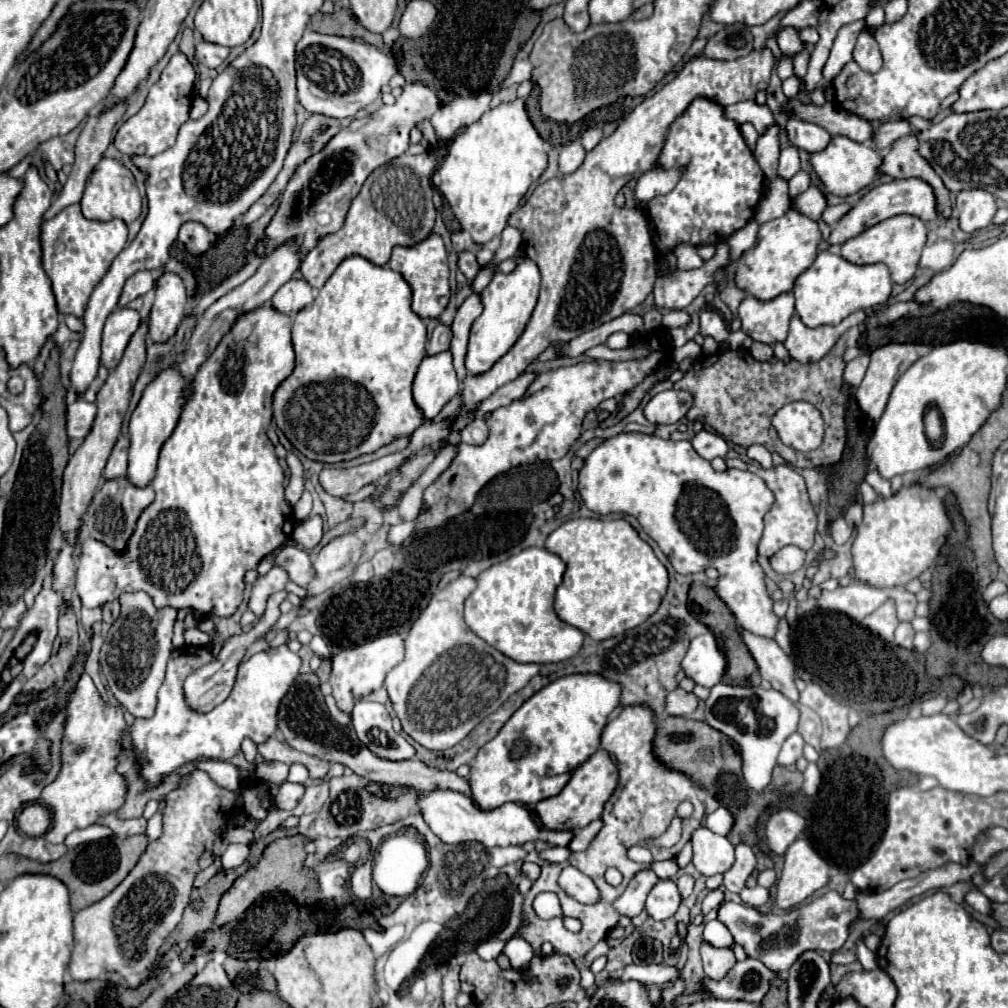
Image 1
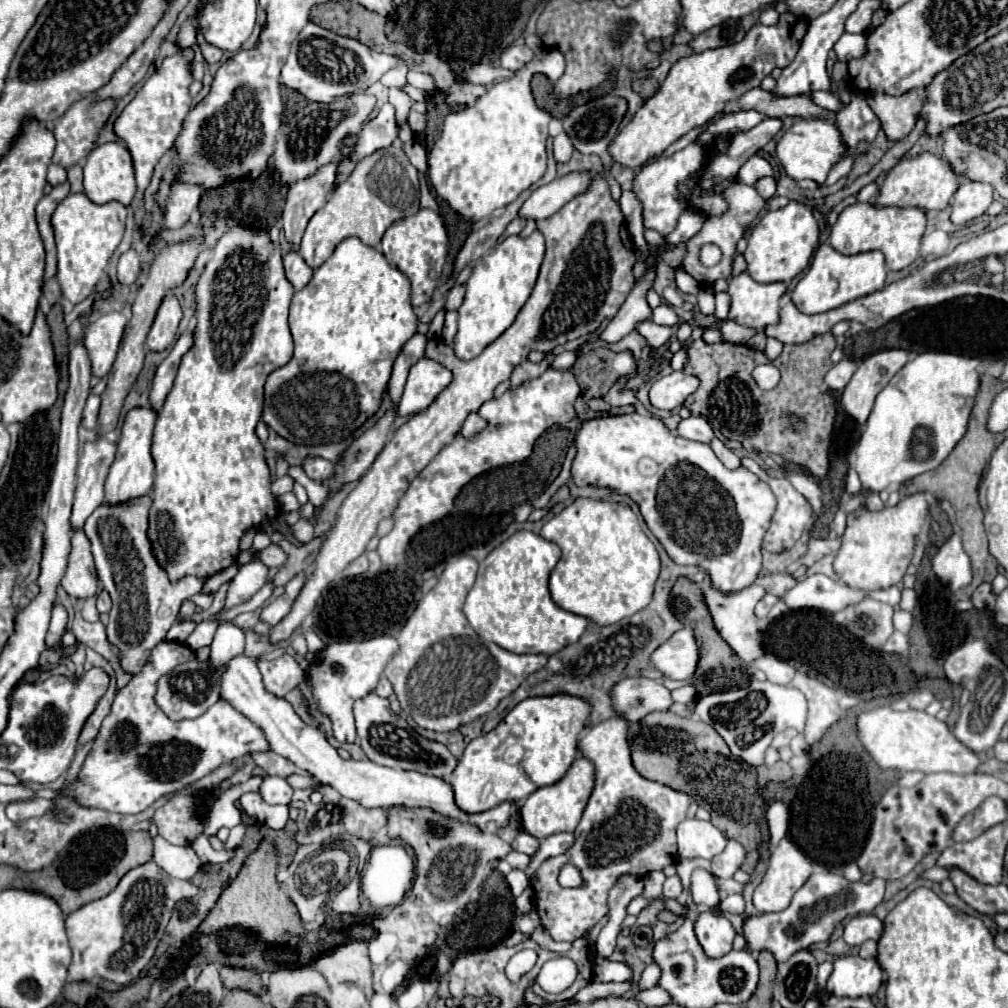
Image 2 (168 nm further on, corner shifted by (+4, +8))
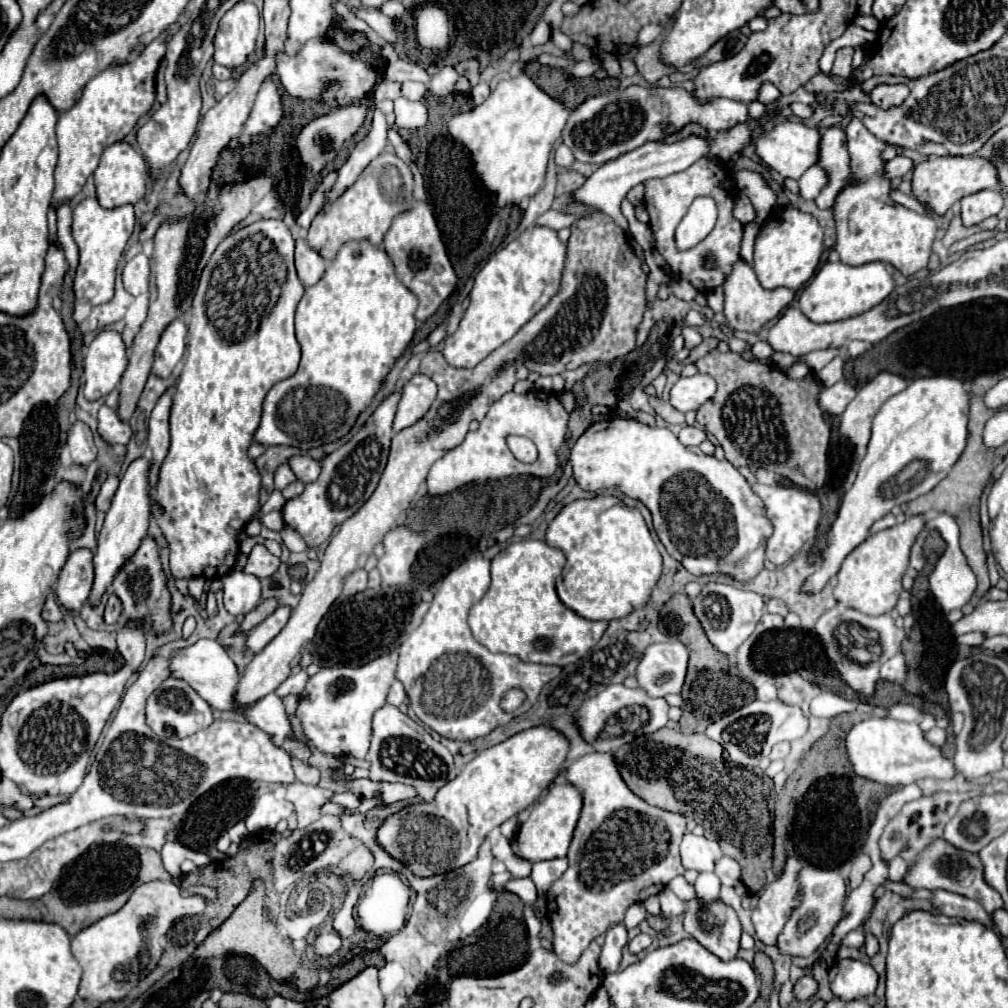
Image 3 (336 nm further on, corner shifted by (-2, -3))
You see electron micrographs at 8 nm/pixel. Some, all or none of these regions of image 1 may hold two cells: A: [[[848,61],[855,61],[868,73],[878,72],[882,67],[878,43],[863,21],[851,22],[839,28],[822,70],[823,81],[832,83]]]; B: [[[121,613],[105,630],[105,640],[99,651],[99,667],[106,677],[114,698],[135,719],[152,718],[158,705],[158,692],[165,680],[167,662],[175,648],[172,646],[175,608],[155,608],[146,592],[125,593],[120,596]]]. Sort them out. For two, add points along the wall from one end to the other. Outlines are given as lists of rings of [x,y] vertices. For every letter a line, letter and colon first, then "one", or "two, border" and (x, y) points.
A: two, border (865, 28), (856, 36), (852, 51), (853, 60)
B: one

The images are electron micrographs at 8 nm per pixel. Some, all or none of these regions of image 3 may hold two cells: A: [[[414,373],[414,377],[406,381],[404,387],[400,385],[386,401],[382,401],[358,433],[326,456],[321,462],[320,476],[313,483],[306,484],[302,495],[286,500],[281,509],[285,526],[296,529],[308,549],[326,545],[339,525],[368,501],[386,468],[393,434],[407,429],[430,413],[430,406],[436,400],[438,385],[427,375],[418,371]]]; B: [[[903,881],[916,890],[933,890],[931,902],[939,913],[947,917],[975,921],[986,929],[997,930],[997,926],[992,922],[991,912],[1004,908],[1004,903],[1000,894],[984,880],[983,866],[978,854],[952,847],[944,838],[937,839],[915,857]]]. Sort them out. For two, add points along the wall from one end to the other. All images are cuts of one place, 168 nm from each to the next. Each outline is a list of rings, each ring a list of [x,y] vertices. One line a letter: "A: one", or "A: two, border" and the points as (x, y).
A: two, border (399, 388), (401, 397), (398, 400), (392, 423), (392, 430), (394, 432)
B: two, border (933, 890), (935, 888), (944, 888), (951, 892), (974, 898), (990, 914)

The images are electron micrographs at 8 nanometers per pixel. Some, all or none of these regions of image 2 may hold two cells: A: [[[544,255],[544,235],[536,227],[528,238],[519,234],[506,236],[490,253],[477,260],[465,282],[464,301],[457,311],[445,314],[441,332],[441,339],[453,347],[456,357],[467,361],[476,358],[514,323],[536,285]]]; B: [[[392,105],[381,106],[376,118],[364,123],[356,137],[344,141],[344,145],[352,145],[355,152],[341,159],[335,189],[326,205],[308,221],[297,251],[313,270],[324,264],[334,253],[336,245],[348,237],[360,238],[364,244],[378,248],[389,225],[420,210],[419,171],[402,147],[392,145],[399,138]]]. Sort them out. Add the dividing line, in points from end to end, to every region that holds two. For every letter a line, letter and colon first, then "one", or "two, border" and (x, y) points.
A: two, border (457, 311), (457, 326), (451, 345)
B: two, border (391, 145), (365, 155), (353, 167), (353, 170), (336, 185)

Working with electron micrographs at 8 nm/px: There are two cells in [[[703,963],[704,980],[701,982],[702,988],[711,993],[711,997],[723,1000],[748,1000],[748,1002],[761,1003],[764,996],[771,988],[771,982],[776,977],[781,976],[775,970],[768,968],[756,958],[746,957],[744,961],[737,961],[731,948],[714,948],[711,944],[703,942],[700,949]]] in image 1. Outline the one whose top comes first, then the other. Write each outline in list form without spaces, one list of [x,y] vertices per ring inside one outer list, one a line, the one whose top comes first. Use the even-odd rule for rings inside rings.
[[[703,942],[700,949],[703,963],[703,976],[715,981],[723,980],[737,964],[736,955],[731,948],[714,948],[711,944]]]
[[[746,957],[737,961],[731,972],[723,980],[704,978],[702,988],[711,993],[711,997],[723,1000],[748,1000],[761,1003],[771,988],[771,982],[781,976],[756,958]]]

